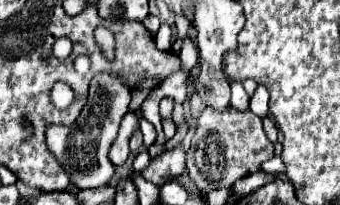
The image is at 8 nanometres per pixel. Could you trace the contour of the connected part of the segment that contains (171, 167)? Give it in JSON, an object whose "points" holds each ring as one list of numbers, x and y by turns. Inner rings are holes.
{"points":[[178,145,172,151,164,151,158,159,154,159,144,171,142,177,148,183,154,183,156,187,162,187,170,181,176,181,184,173,184,149]]}

